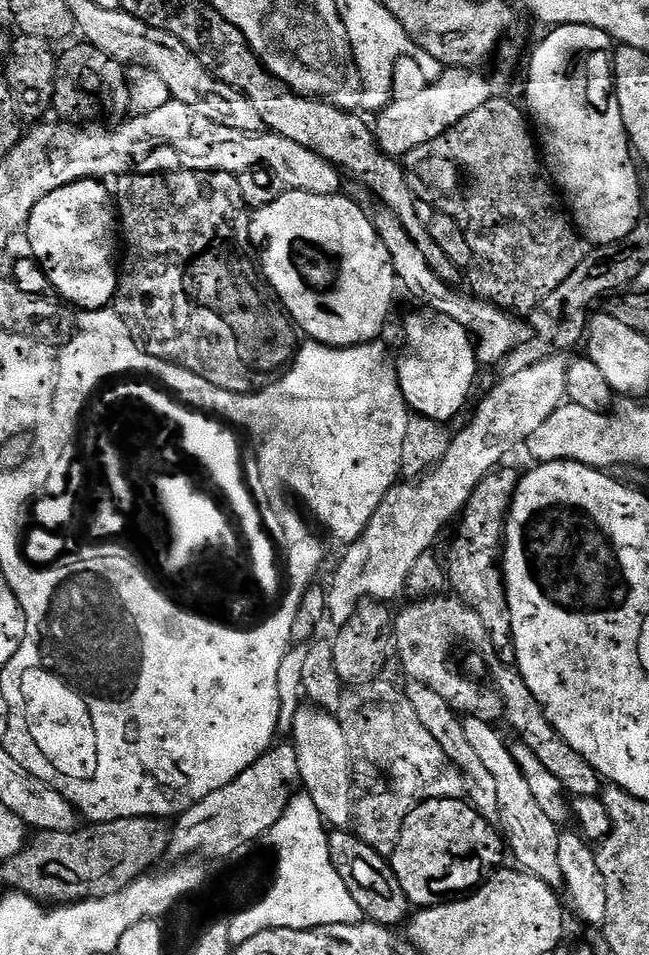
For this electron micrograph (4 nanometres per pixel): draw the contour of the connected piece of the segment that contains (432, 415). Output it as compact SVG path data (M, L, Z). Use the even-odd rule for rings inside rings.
M419 310L404 320L404 357L398 360L398 387L402 390L404 401L417 416L441 422L451 422L464 408L472 387L476 384L476 345L472 335L454 318L446 318L431 310Z

